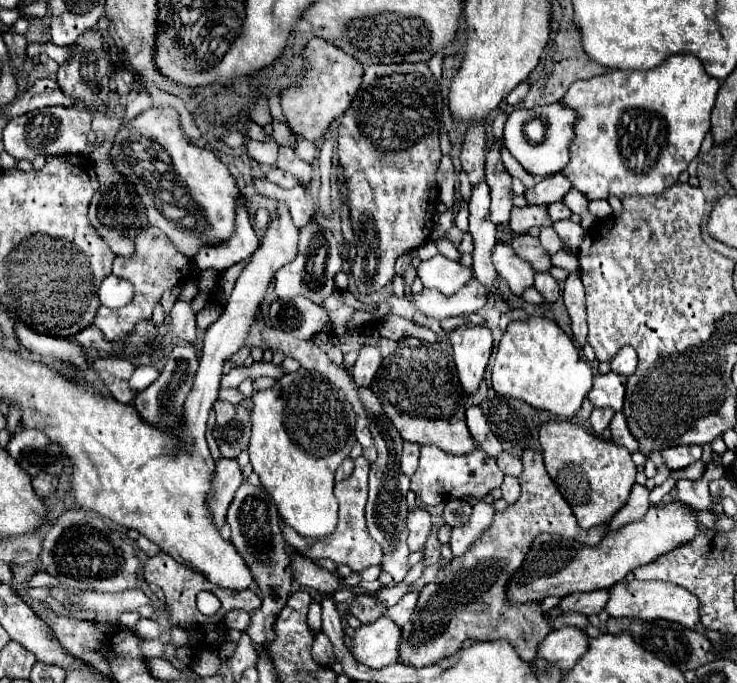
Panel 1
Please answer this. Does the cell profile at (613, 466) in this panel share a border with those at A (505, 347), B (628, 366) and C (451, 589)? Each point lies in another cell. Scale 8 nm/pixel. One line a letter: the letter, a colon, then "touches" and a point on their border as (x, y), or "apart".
A: touches (564, 418)
B: apart
C: touches (565, 498)

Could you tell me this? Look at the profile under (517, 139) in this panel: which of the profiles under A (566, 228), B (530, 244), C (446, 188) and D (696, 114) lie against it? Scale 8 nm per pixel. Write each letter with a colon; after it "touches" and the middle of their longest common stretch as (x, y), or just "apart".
A: apart
B: apart
C: apart
D: touches (574, 131)

